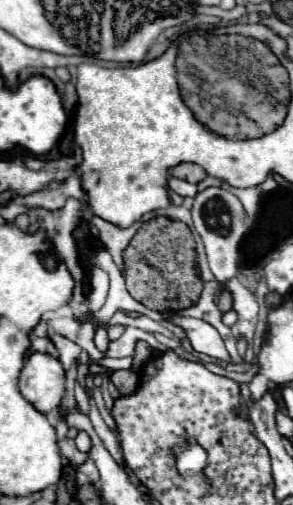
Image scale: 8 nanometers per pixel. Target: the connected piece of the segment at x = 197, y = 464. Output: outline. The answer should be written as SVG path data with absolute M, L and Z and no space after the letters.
M190 443L186 449L176 449L176 463L182 475L202 471L206 465L206 451L198 443Z

